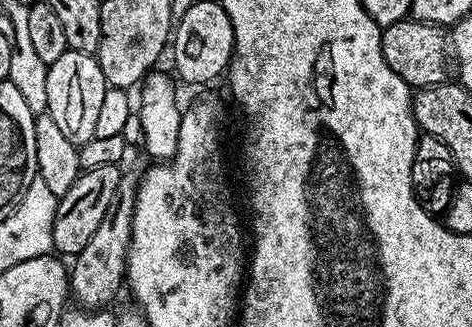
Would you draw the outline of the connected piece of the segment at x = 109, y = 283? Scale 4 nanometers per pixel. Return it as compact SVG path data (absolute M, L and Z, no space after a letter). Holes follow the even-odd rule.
M127 177L119 180L119 194L117 201L109 205L105 213L103 225L89 241L79 255L74 256L73 266L69 271L69 295L76 299L80 308L88 311L98 311L106 308L107 303L115 299L115 294L125 287L127 277L127 244L131 241L131 222L135 208L136 180ZM75 263L75 267L74 267Z

